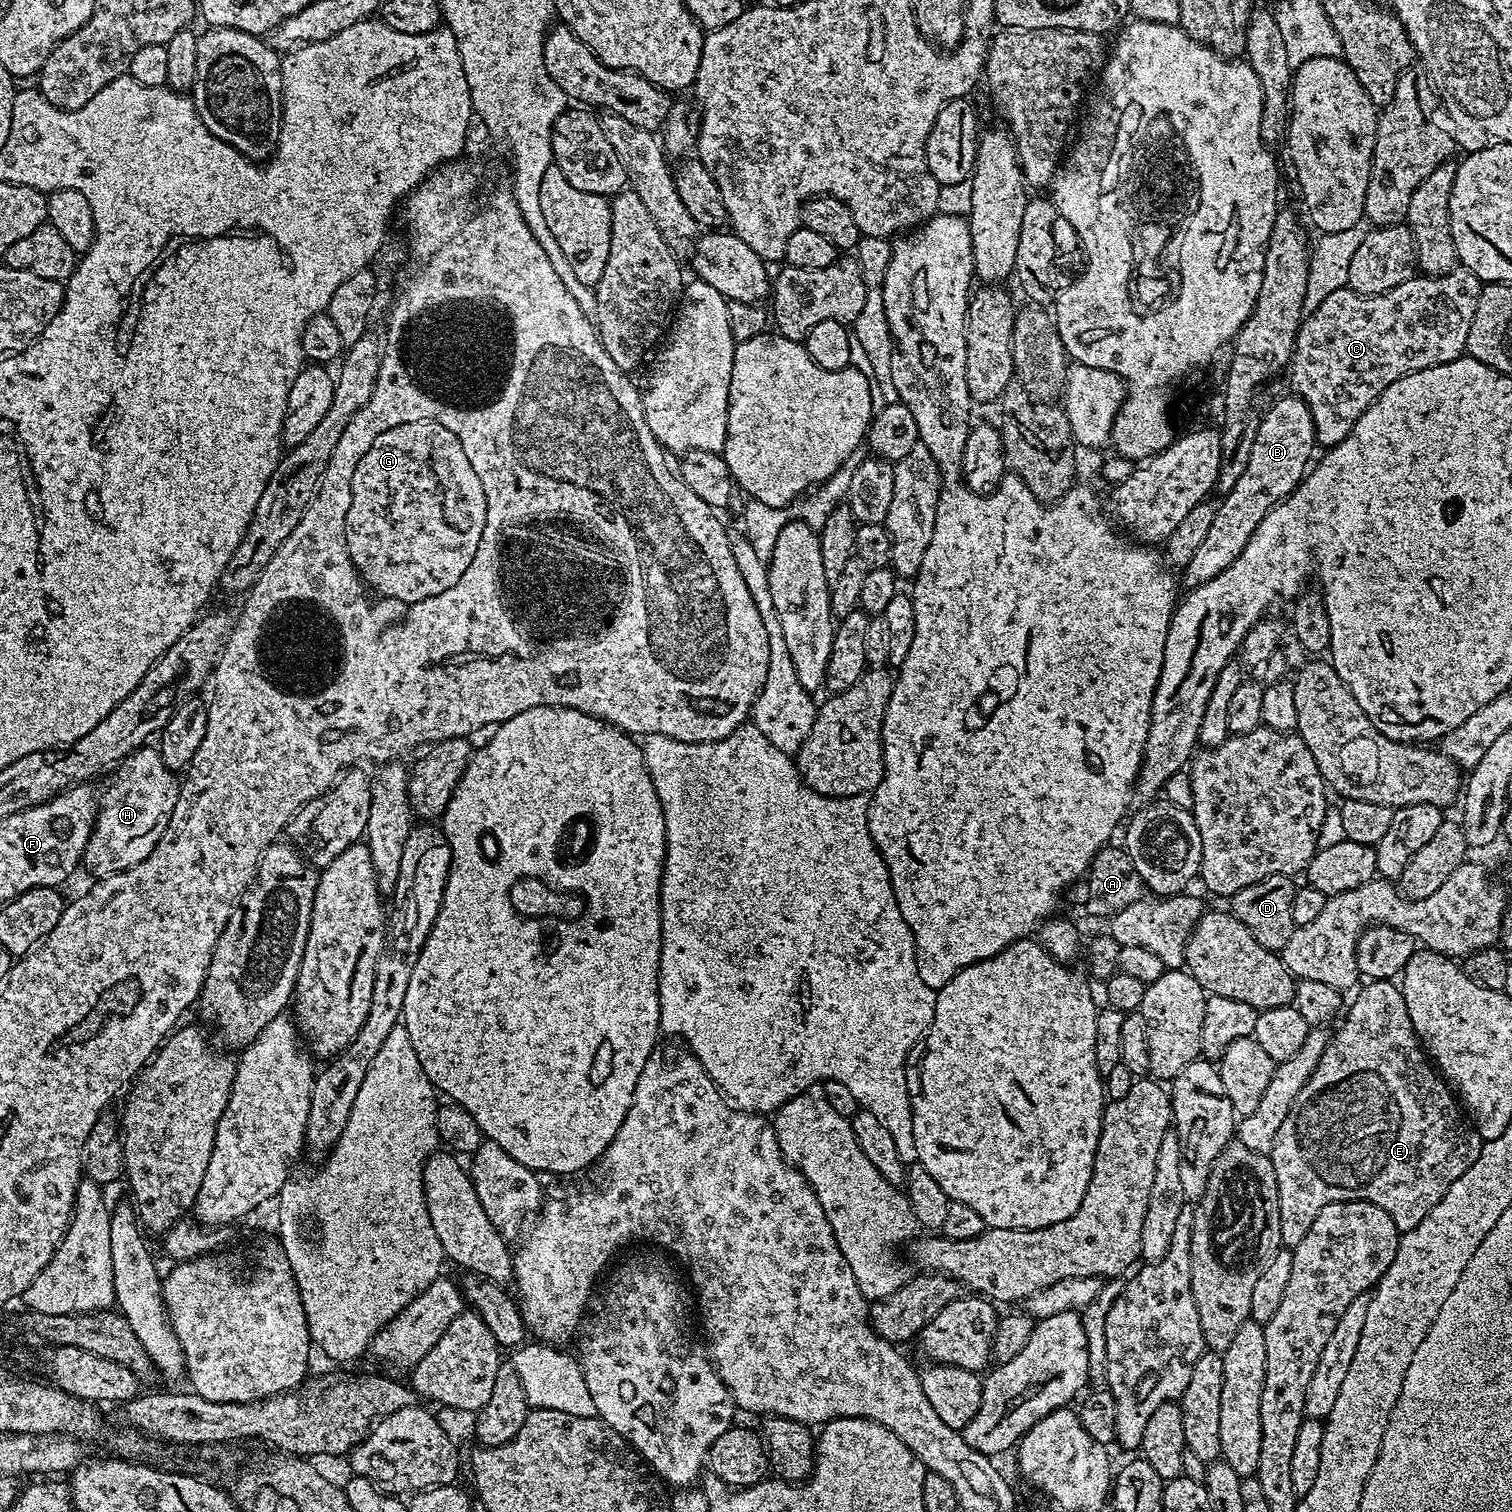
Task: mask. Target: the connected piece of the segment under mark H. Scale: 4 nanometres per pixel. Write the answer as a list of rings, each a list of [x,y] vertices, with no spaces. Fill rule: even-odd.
[[[145,746],[131,752],[125,760],[119,761],[118,767],[108,778],[104,793],[101,796],[99,793],[98,796],[96,821],[92,824],[92,833],[86,842],[82,861],[83,871],[88,871],[92,878],[103,878],[112,876],[115,872],[125,872],[127,868],[132,868],[138,862],[142,862],[142,858],[146,858],[150,850],[154,850],[158,838],[162,838],[180,793],[181,781],[177,773],[170,771],[164,765],[159,747],[156,746]]]

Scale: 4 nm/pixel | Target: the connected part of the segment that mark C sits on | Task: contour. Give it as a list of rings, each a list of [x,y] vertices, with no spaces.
[[[1457,266],[1454,270],[1450,270],[1441,276],[1414,275],[1406,282],[1402,282],[1402,286],[1394,286],[1394,290],[1386,290],[1386,294],[1363,296],[1346,287],[1342,290],[1334,290],[1334,294],[1329,294],[1328,297],[1322,298],[1322,306],[1318,306],[1301,319],[1300,329],[1296,332],[1296,345],[1292,351],[1292,359],[1290,361],[1290,372],[1292,370],[1291,391],[1300,396],[1302,402],[1306,402],[1306,406],[1310,410],[1310,418],[1316,427],[1317,445],[1321,449],[1327,450],[1333,448],[1338,442],[1342,442],[1342,438],[1346,438],[1346,434],[1350,434],[1350,430],[1354,430],[1358,418],[1362,418],[1362,414],[1366,414],[1368,407],[1380,397],[1382,390],[1386,390],[1386,386],[1394,386],[1394,382],[1398,382],[1398,378],[1406,378],[1406,374],[1414,374],[1418,370],[1426,370],[1435,364],[1454,362],[1465,355],[1466,338],[1470,334],[1470,322],[1474,322],[1474,306],[1481,287],[1482,281],[1469,268]]]

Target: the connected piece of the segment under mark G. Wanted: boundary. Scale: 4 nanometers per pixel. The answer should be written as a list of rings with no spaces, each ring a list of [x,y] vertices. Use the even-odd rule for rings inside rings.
[[[424,416],[422,419],[411,419],[407,422],[399,421],[396,426],[380,430],[370,440],[370,444],[366,446],[366,450],[360,454],[360,458],[356,460],[356,464],[352,468],[352,474],[350,474],[350,480],[348,480],[348,506],[346,506],[344,520],[342,520],[346,550],[348,550],[348,554],[350,554],[350,558],[354,563],[358,565],[366,565],[367,568],[367,560],[372,560],[368,564],[368,568],[372,572],[387,570],[388,564],[384,561],[387,556],[400,556],[400,565],[396,568],[396,584],[400,588],[405,588],[405,590],[400,590],[407,593],[410,598],[426,598],[428,594],[446,590],[446,586],[450,586],[460,576],[460,572],[464,568],[468,572],[468,568],[472,568],[476,558],[478,558],[480,548],[476,548],[476,544],[480,544],[480,524],[484,524],[484,496],[481,495],[480,484],[476,484],[476,476],[472,476],[472,472],[468,472],[468,476],[464,476],[464,468],[468,468],[468,464],[464,464],[465,452],[460,452],[460,449],[462,448],[456,448],[456,444],[452,444],[452,432],[444,432],[444,428],[432,424],[431,418]],[[384,516],[388,516],[388,520],[392,522],[390,528],[374,528],[374,518],[384,522]]]

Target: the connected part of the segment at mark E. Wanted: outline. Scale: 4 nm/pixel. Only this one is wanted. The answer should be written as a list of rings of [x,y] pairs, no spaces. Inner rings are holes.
[[[1368,980],[1365,985],[1365,988],[1353,998],[1352,1005],[1349,1008],[1347,1005],[1346,1015],[1343,1017],[1344,1025],[1337,1030],[1336,1036],[1334,1032],[1329,1039],[1315,1074],[1306,1082],[1306,1086],[1302,1086],[1302,1090],[1298,1090],[1298,1098],[1294,1098],[1294,1106],[1290,1106],[1286,1122],[1282,1122],[1282,1127],[1278,1129],[1278,1138],[1274,1138],[1270,1159],[1274,1166],[1274,1174],[1278,1178],[1280,1242],[1288,1250],[1296,1248],[1298,1242],[1306,1238],[1306,1230],[1314,1226],[1314,1218],[1318,1218],[1322,1206],[1334,1202],[1347,1200],[1374,1202],[1374,1206],[1382,1206],[1382,1210],[1386,1210],[1386,1214],[1394,1218],[1394,1226],[1402,1234],[1414,1230],[1414,1226],[1418,1226],[1418,1222],[1422,1222],[1422,1218],[1426,1218],[1426,1214],[1430,1214],[1430,1210],[1434,1210],[1434,1206],[1442,1202],[1446,1190],[1450,1190],[1452,1183],[1462,1178],[1462,1174],[1466,1174],[1466,1170],[1470,1170],[1470,1166],[1474,1166],[1474,1162],[1478,1162],[1480,1157],[1482,1147],[1480,1136],[1467,1119],[1464,1121],[1460,1117],[1462,1108],[1453,1089],[1445,1083],[1439,1071],[1430,1063],[1420,1041],[1416,1039],[1416,1031],[1410,1022],[1410,1014],[1406,1010],[1406,1002],[1399,987],[1391,980]]]

